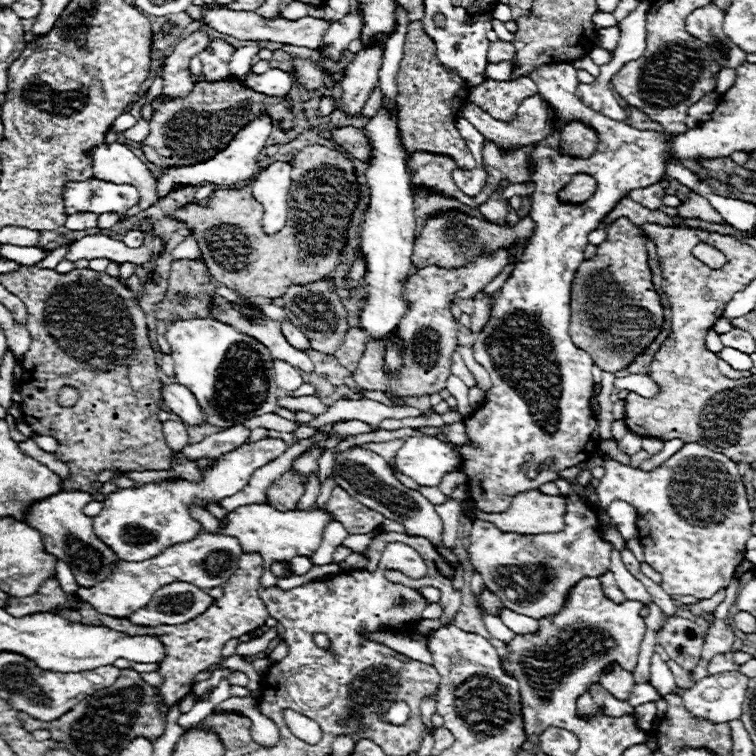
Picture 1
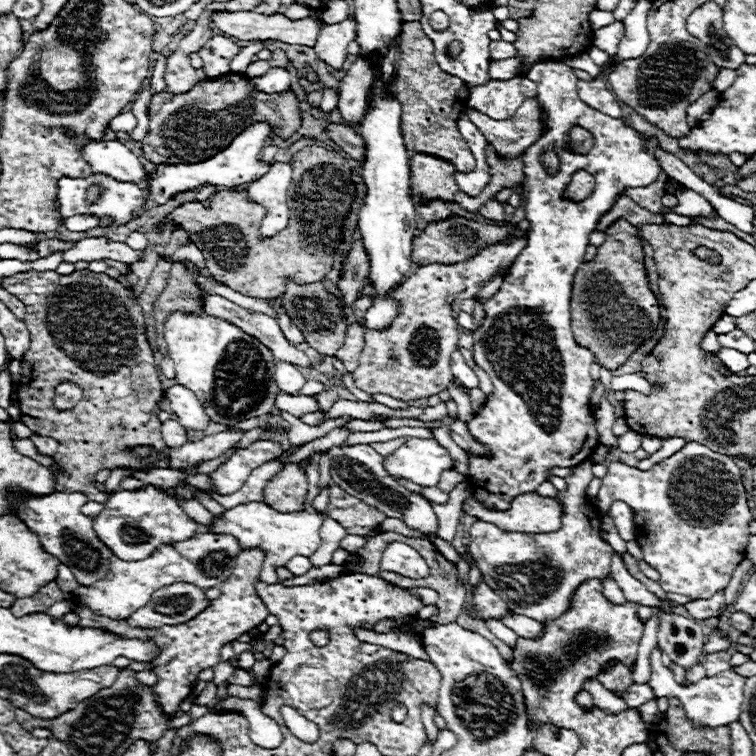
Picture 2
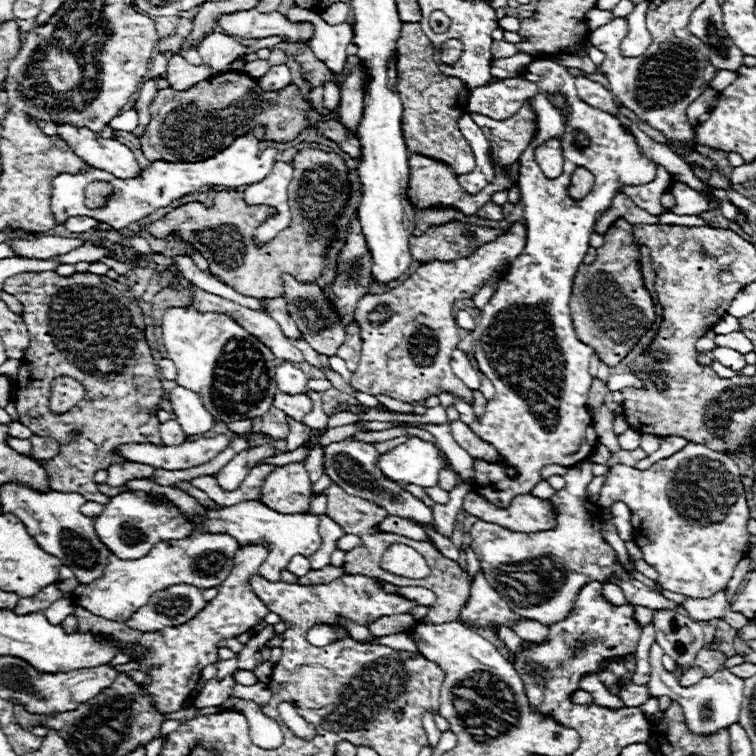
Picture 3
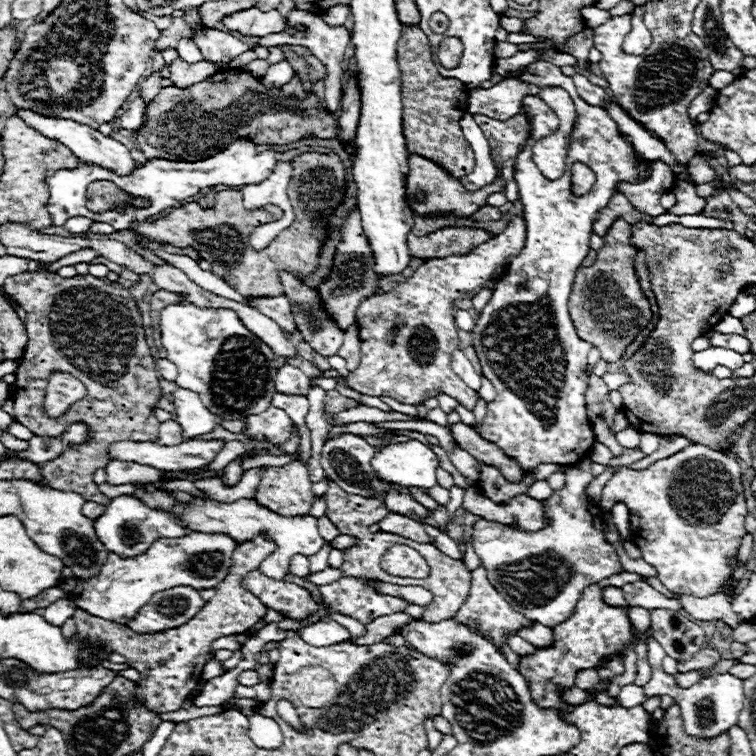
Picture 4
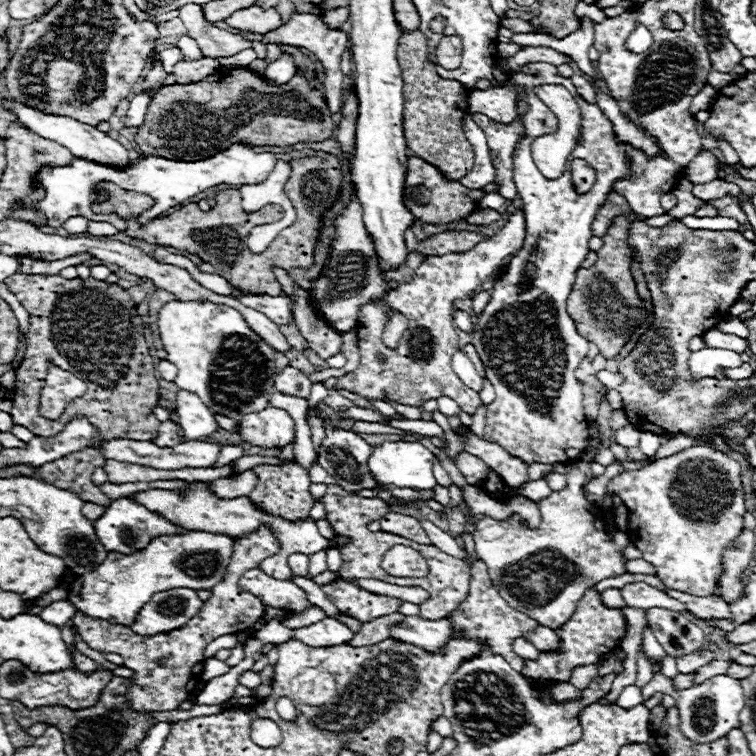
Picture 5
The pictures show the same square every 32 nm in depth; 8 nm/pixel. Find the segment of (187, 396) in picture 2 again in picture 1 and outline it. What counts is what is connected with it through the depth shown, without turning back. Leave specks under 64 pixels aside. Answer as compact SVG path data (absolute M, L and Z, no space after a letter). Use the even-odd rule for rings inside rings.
M170 384L162 388L162 398L168 404L168 408L180 416L180 420L188 426L202 426L206 424L204 412L200 410L200 404L196 402L194 394L184 388L182 384Z

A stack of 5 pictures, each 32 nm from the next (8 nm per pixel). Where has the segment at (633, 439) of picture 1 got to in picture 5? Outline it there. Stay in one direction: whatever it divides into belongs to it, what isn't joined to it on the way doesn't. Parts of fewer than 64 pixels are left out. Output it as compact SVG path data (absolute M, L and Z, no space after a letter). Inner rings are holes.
M626 424L624 428L620 428L620 430L614 432L614 438L616 438L616 442L620 446L632 448L632 446L638 446L638 434L640 434L640 430L636 430L636 426Z

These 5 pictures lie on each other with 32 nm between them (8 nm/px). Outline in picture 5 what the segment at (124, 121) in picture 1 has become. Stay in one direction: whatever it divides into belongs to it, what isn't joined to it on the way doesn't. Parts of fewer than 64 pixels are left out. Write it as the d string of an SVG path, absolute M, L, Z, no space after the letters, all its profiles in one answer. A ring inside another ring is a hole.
M146 92L136 94L130 100L130 108L128 108L128 114L124 118L124 124L126 126L140 126L144 122L144 116L146 116L148 106L150 106L150 96Z

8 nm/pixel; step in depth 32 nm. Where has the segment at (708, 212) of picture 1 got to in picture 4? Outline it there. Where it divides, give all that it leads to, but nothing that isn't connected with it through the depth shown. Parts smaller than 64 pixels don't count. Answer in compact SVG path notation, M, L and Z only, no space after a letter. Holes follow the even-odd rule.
M678 180L676 186L672 186L672 194L676 196L676 206L670 208L668 212L674 216L684 216L684 214L698 214L706 202L704 198L696 196L694 186L686 180Z

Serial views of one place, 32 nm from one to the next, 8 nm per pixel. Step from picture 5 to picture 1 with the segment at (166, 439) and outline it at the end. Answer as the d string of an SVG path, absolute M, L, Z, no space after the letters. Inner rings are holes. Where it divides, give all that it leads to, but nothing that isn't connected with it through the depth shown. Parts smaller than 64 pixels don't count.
M166 420L162 424L162 434L164 434L164 440L166 444L172 448L172 450L180 450L188 444L188 434L186 434L186 426L182 422L176 422L176 420Z

